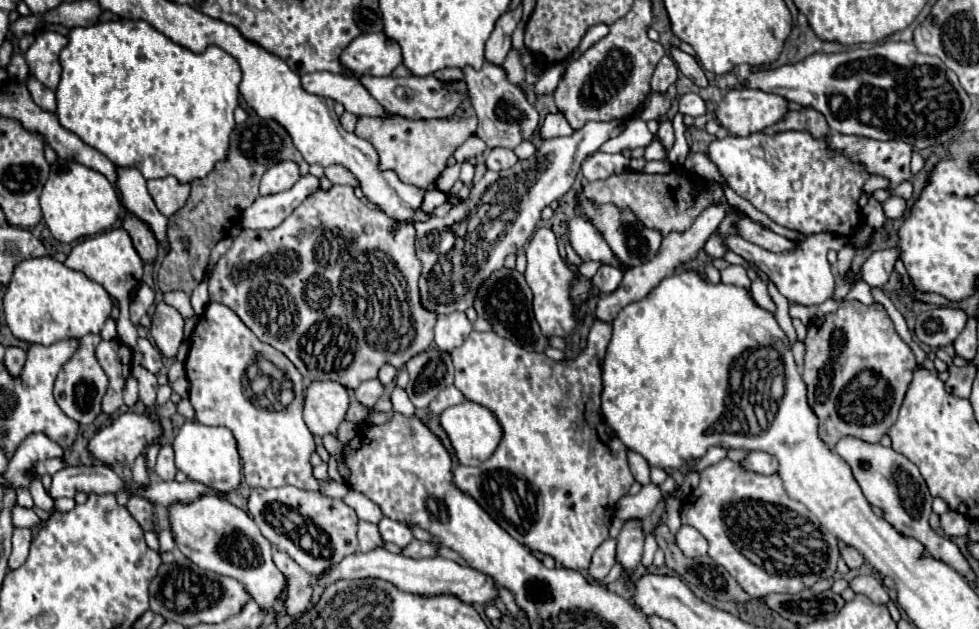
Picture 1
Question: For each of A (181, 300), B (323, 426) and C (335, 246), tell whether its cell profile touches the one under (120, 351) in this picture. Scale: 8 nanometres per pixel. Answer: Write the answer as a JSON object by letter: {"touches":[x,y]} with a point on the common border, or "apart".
{"A":"apart","B":"apart","C":"apart"}

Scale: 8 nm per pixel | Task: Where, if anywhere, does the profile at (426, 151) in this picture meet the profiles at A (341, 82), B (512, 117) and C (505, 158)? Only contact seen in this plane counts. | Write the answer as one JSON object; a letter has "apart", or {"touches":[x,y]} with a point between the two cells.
{"A":{"touches":[375,116]},"B":{"touches":[476,119]},"C":"apart"}

